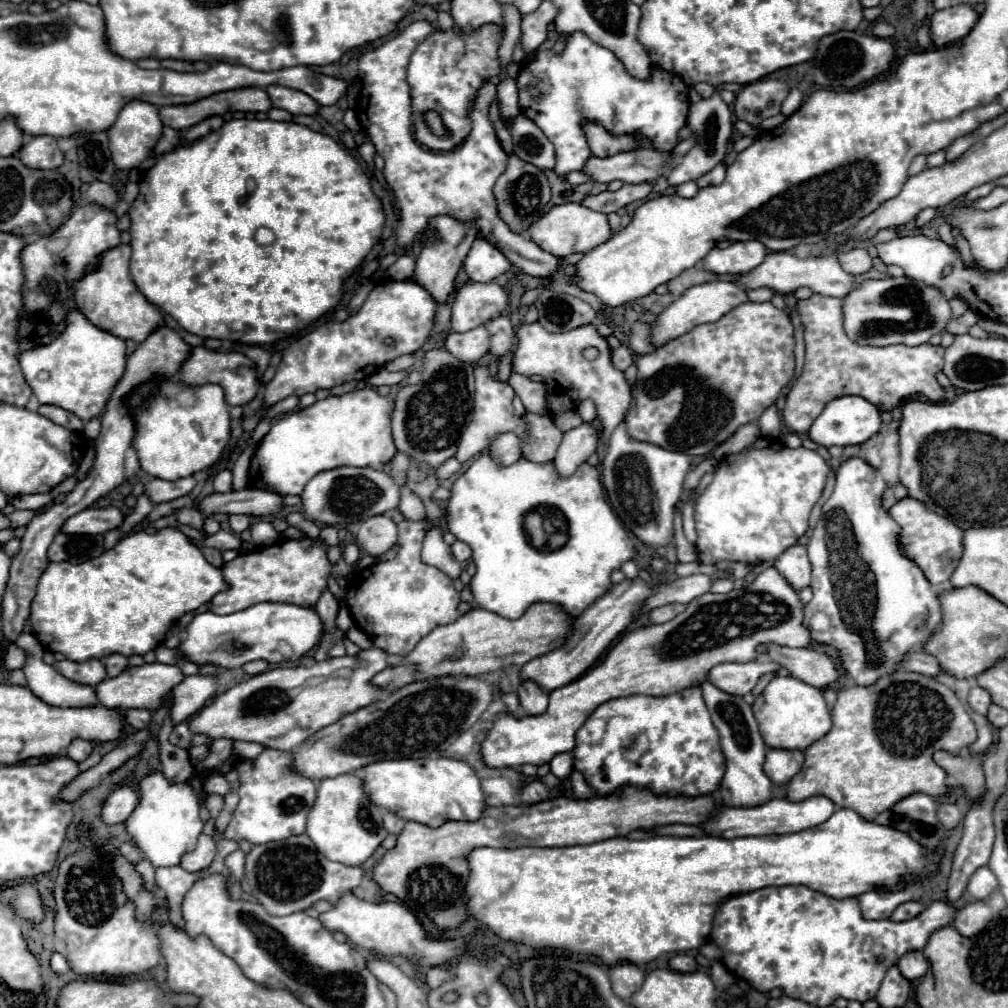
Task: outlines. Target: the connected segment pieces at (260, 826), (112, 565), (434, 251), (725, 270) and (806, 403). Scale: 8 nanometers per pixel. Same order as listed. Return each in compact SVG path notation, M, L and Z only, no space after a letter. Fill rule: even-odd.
M264 749L258 759L242 759L242 763L236 765L240 775L240 803L232 815L230 825L224 831L228 839L248 839L254 845L260 845L268 841L282 841L306 831L306 819L310 809L314 807L318 789L314 781L290 771L290 761L292 753L288 751Z
M160 529L156 533L138 531L118 541L100 557L84 563L50 563L37 585L30 623L46 649L54 653L60 651L72 661L86 661L92 657L102 659L112 653L120 653L124 657L146 655L164 641L170 625L184 613L196 611L216 593L226 589L228 583L222 577L222 571L210 565L202 551L180 529Z
M436 217L430 225L434 227L438 237L426 235L428 239L424 241L424 249L416 261L414 281L422 285L436 303L446 303L448 297L454 293L454 279L462 267L462 259L468 255L472 241L476 239L476 229L472 223L460 223L452 217Z
M736 241L726 249L714 247L704 263L706 269L716 275L740 275L752 271L766 257L766 247L760 241Z
M812 295L806 301L796 303L796 311L800 317L800 323L804 325L804 341L806 341L806 361L802 377L796 381L792 391L788 393L786 407L784 407L784 423L798 435L806 433L814 419L822 413L824 405L836 397L844 395L860 395L868 399L872 405L876 405L882 411L890 411L900 401L906 401L906 397L912 395L924 395L930 401L942 401L944 389L936 381L936 373L942 371L942 357L944 347L942 345L930 345L924 343L922 347L908 347L908 345L892 345L892 347L860 347L858 343L852 343L842 329L842 299L836 297L824 297L824 295Z

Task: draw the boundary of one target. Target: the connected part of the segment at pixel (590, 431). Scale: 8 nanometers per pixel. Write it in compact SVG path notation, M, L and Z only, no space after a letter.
M582 423L580 427L566 431L564 439L556 451L556 457L552 461L556 467L556 473L562 479L572 477L574 471L582 463L586 463L586 459L596 451L598 441L600 441L598 429L588 423Z

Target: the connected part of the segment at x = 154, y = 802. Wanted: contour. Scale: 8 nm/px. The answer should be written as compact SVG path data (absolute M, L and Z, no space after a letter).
M156 769L154 773L142 777L136 785L136 793L138 805L124 823L130 839L154 867L178 865L182 855L196 849L198 837L204 829L200 809L204 807L206 793L198 793L190 783L168 781L162 769Z

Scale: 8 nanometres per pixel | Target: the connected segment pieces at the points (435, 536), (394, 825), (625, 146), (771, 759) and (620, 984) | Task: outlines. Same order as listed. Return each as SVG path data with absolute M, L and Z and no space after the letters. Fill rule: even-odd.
M430 529L426 539L424 539L424 549L422 549L422 561L428 565L438 567L444 571L450 579L458 579L462 573L462 565L454 559L450 547L442 541L442 531Z
M386 813L384 815L384 827L386 827L388 833L392 833L392 835L398 837L402 833L404 825L406 825L406 821L400 819L400 817L396 817L396 815L392 815L392 813Z
M584 121L584 133L588 139L588 145L596 157L600 155L616 155L624 151L640 149L640 139L636 133L622 133L614 135L604 125L596 121Z
M770 749L764 763L764 773L768 779L776 785L786 785L804 765L804 753L802 751L782 751L782 749Z
M618 963L616 967L610 969L612 991L624 1001L628 1001L632 993L640 989L640 983L644 983L644 977L646 975L632 963Z

